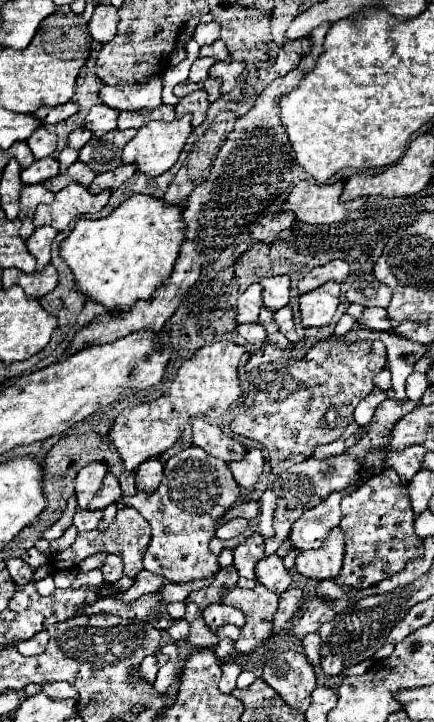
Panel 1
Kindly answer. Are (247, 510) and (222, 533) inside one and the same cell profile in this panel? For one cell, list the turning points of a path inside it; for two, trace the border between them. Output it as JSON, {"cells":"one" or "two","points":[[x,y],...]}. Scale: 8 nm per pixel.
{"cells":"two","points":[[218,524],[224,523],[224,521],[234,520],[235,518],[244,518],[248,521]]}

